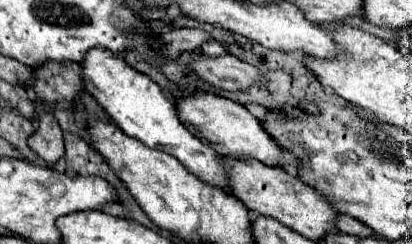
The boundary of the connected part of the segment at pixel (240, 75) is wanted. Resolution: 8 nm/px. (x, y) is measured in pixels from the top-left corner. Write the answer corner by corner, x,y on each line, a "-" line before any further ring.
199,53
199,57
191,61
191,69
195,69
203,81
227,91
243,91
261,77
255,67
233,55
209,57
205,53

